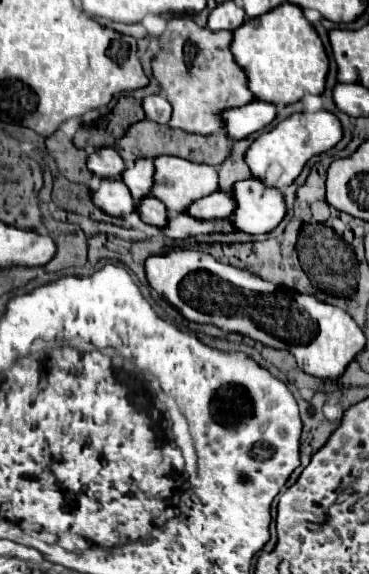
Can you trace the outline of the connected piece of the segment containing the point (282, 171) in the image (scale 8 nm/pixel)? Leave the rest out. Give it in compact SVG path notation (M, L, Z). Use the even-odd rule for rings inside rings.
M319 110L313 114L293 114L279 122L273 130L261 134L245 152L245 164L251 170L251 176L259 178L265 186L285 190L299 176L303 166L311 156L317 156L333 148L341 140L341 124L335 114Z

